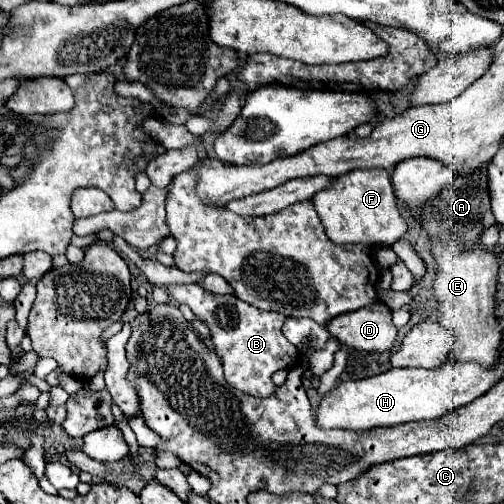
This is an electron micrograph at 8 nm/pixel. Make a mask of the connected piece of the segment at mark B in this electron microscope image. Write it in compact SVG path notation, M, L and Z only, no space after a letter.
M197 283L167 285L165 289L177 303L185 303L195 313L195 317L211 329L215 351L225 367L225 379L235 389L253 397L269 397L275 389L271 375L279 369L293 369L299 365L297 349L293 349L293 345L281 333L285 315L275 311L261 311L233 295L207 293Z

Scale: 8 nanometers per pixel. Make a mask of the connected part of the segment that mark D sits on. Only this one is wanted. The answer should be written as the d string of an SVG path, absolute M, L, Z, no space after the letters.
M373 303L373 307L333 317L325 327L341 345L357 351L387 351L397 337L397 327L391 323L391 311L383 303Z

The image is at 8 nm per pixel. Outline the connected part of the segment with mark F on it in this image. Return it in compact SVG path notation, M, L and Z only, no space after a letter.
M385 169L351 171L341 175L329 189L313 197L313 205L325 227L325 235L333 243L393 245L407 231L407 223L397 211L393 187Z

